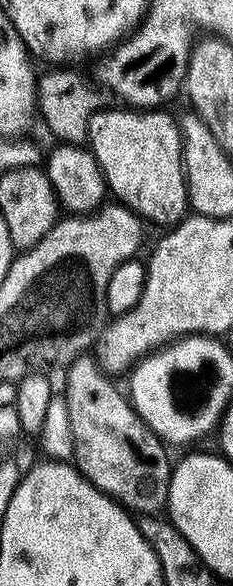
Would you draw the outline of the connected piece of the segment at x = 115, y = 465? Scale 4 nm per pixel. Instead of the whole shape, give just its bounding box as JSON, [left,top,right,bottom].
[64,354,172,514]

